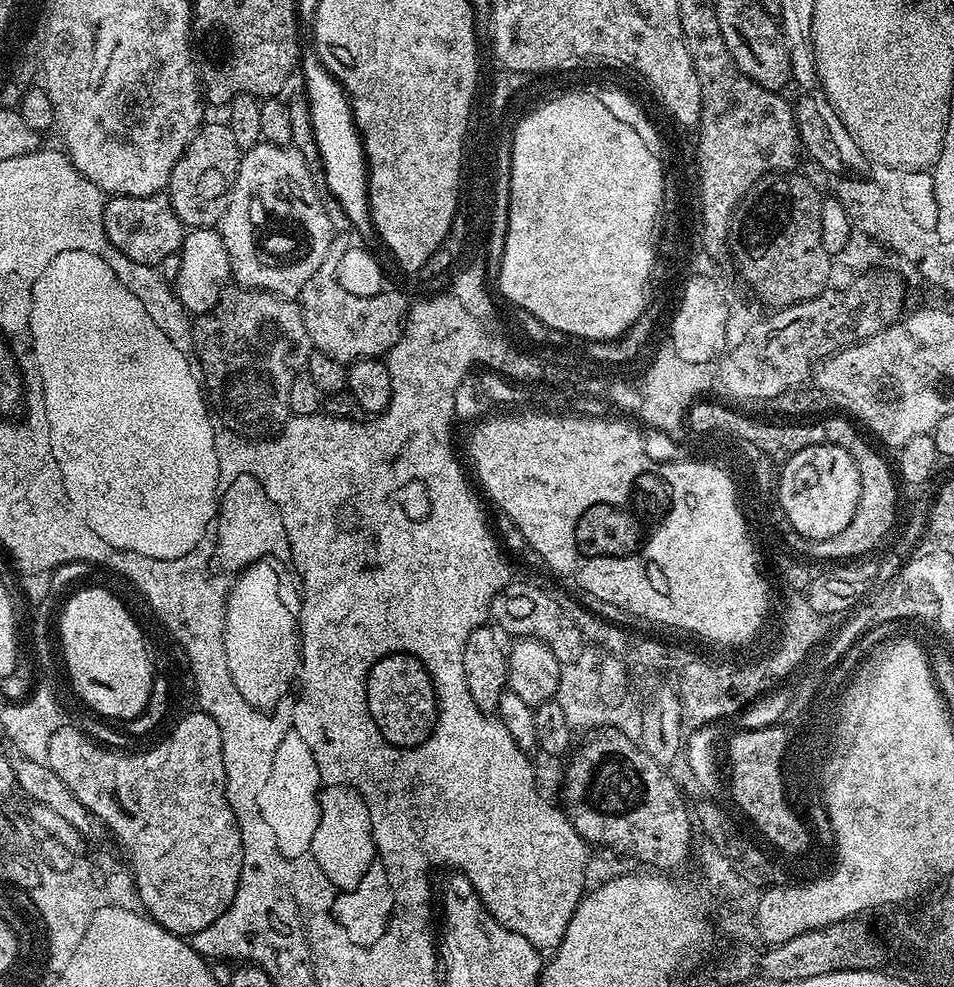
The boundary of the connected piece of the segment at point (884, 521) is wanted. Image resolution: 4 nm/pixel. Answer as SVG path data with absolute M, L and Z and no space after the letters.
M859 427L856 431L852 432L852 448L856 448L854 462L860 460L858 474L864 472L864 500L858 498L858 510L854 514L854 518L850 518L850 523L846 526L846 530L842 530L830 538L811 540L809 544L806 545L806 550L813 554L843 556L851 555L853 552L864 551L865 548L871 548L872 544L876 543L876 540L879 540L880 533L883 533L884 529L888 528L888 523L892 520L892 482L896 478L893 465L891 468L891 466L864 441L864 436Z

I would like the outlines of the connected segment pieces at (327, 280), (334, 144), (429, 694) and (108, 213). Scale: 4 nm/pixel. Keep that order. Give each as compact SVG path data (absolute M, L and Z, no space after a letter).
M344 234L333 235L330 250L326 250L326 258L322 258L322 266L314 270L314 278L310 278L300 292L300 312L315 351L343 362L380 358L400 341L400 333L404 331L399 324L402 311L400 298L391 296L387 290L374 297L358 297L348 294L339 285L338 264L343 252L350 247L348 238Z
M315 47L303 49L300 74L305 99L308 101L312 116L312 129L315 131L316 144L323 158L324 176L332 194L339 200L349 225L366 240L375 239L375 224L372 223L371 208L368 204L367 160L364 157L363 140L356 129L352 117L352 107L347 92L329 70L321 63Z
M395 652L378 662L368 672L366 686L368 713L374 718L374 726L390 742L399 748L413 748L428 737L436 726L436 691L428 671L418 658L405 652Z
M164 194L111 197L104 206L104 229L108 241L126 258L153 266L159 266L162 258L177 255L186 235L184 224Z

